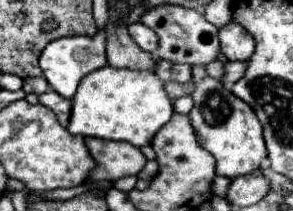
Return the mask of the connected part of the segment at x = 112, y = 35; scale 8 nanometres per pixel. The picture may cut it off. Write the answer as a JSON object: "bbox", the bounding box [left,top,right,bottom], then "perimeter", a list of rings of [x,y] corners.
{"bbox":[107,22,155,70],"perimeter":[[[119,22],[107,24],[107,60],[113,68],[155,70],[155,60],[149,52],[143,52],[129,36],[127,26]]]}

